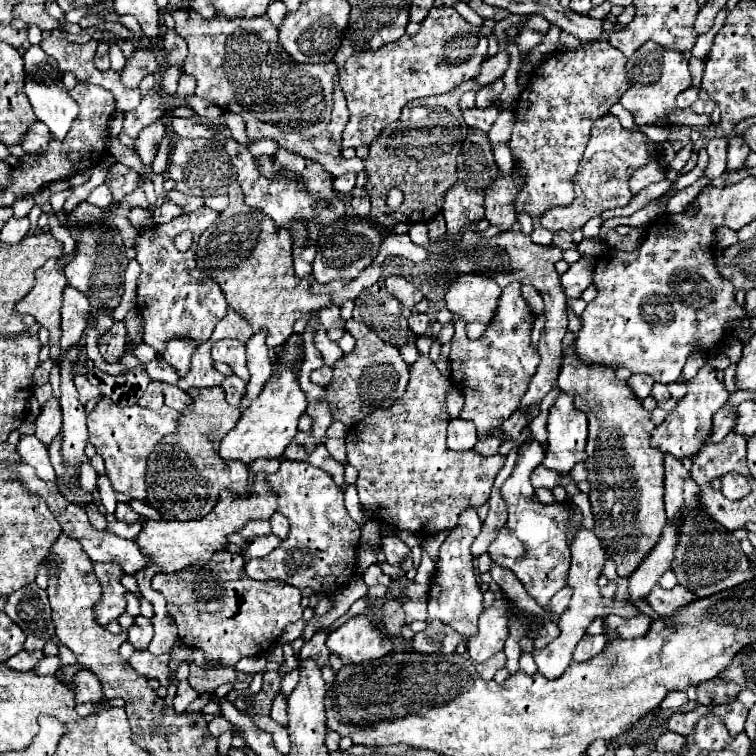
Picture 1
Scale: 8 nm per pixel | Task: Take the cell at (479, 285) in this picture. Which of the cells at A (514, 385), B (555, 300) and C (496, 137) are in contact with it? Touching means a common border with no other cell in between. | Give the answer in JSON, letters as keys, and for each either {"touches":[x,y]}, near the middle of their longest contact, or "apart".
{"A":{"touches":[487,326]},"B":{"touches":[484,275]},"C":"apart"}

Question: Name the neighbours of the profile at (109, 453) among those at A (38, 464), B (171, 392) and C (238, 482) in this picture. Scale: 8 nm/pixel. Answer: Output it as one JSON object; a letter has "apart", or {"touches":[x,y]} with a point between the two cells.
{"A":"apart","B":{"touches":[172,408]},"C":{"touches":[151,452]}}

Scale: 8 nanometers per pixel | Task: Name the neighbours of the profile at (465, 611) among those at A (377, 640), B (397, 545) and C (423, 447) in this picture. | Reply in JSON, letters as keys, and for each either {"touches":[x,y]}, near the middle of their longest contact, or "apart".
{"A":"apart","B":"apart","C":{"touches":[460,515]}}

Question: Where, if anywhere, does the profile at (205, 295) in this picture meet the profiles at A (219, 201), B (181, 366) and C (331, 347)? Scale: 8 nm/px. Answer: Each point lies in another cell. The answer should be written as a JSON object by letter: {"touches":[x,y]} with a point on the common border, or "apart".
{"A":{"touches":[212,209]},"B":{"touches":[179,337]},"C":"apart"}

